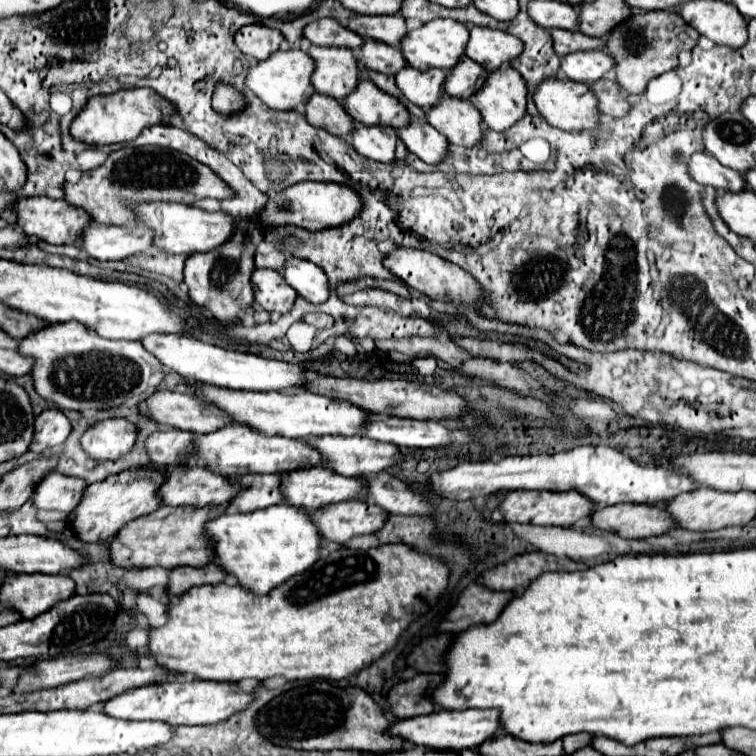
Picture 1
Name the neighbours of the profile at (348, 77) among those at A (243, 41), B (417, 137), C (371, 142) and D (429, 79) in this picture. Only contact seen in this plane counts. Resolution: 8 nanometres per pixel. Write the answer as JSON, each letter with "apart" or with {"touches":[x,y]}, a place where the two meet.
{"A":"apart","B":"apart","C":"apart","D":"apart"}

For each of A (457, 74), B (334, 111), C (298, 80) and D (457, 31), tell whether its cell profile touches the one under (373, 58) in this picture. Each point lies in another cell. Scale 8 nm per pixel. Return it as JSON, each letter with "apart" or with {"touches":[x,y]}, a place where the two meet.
{"A":"apart","B":"apart","C":"apart","D":{"touches":[402,55]}}

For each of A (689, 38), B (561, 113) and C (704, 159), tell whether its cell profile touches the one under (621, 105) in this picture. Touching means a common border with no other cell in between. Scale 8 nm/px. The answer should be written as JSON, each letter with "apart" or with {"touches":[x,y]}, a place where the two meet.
{"A":{"touches":[618,85]},"B":{"touches":[595,98]},"C":"apart"}

